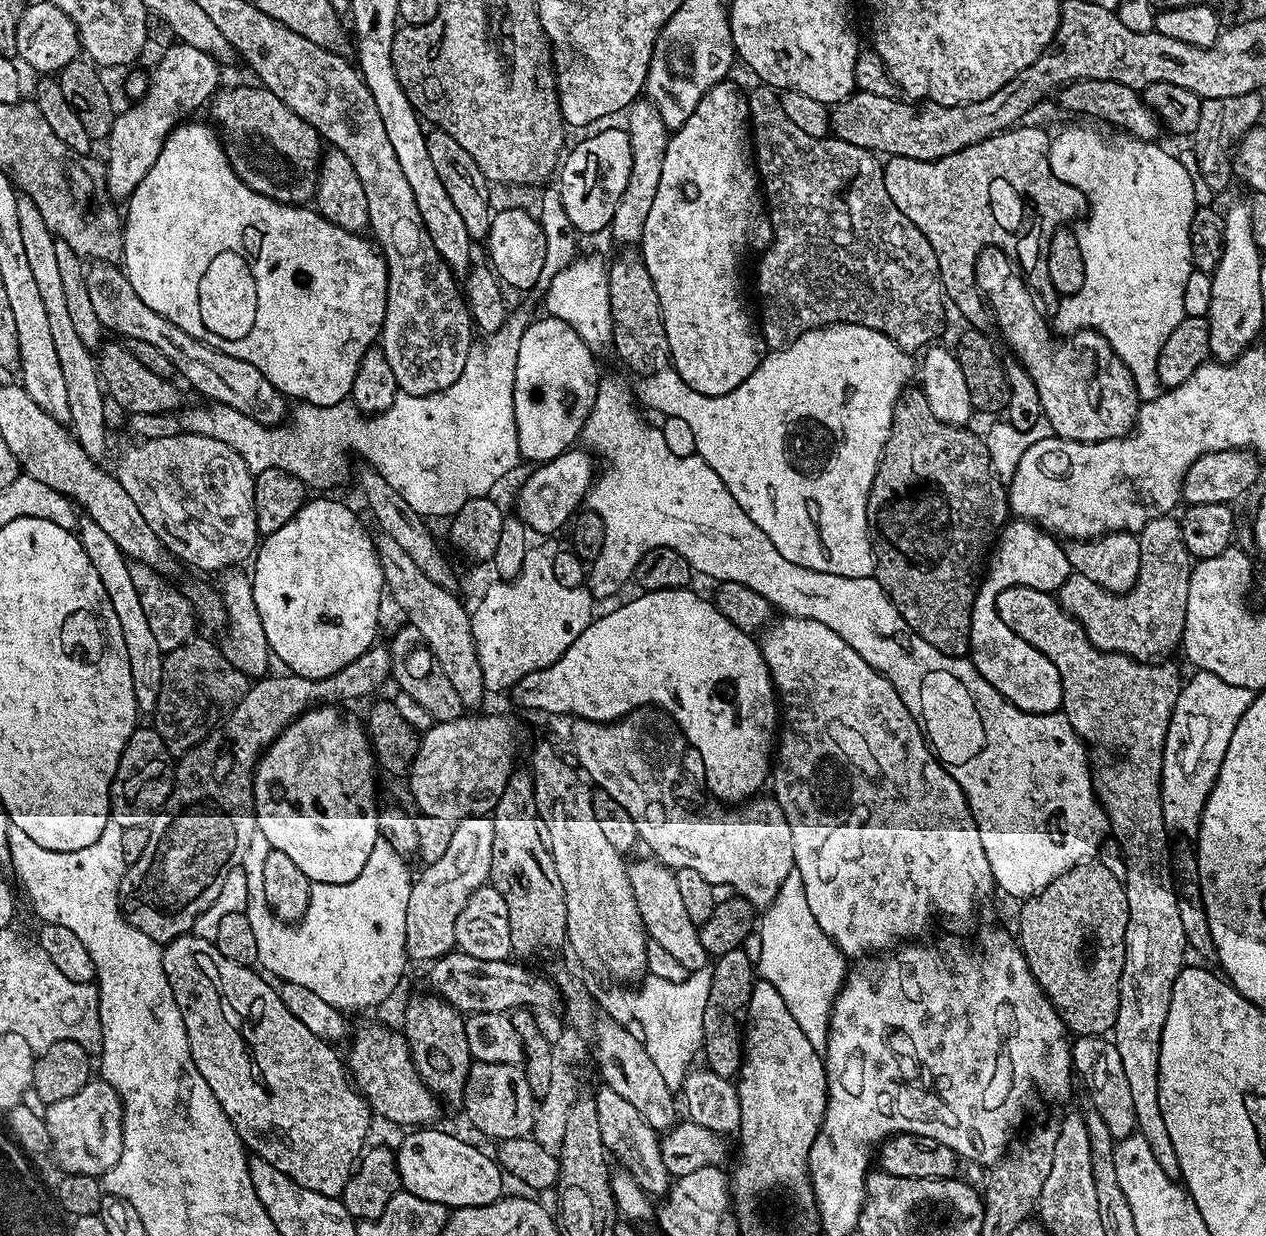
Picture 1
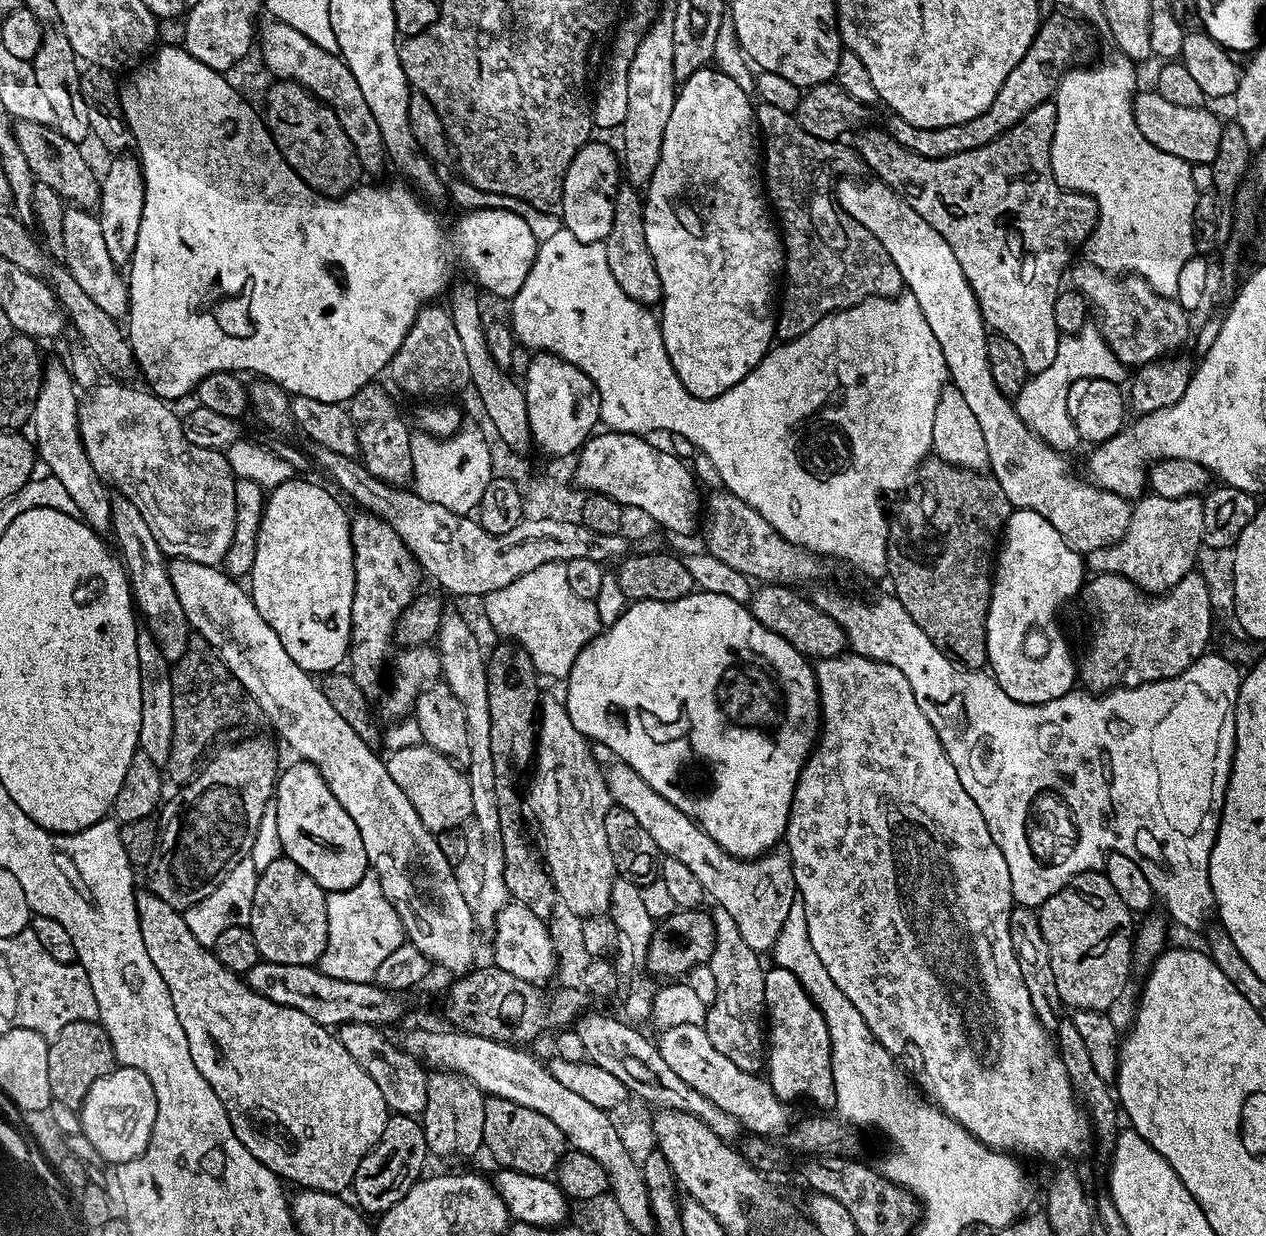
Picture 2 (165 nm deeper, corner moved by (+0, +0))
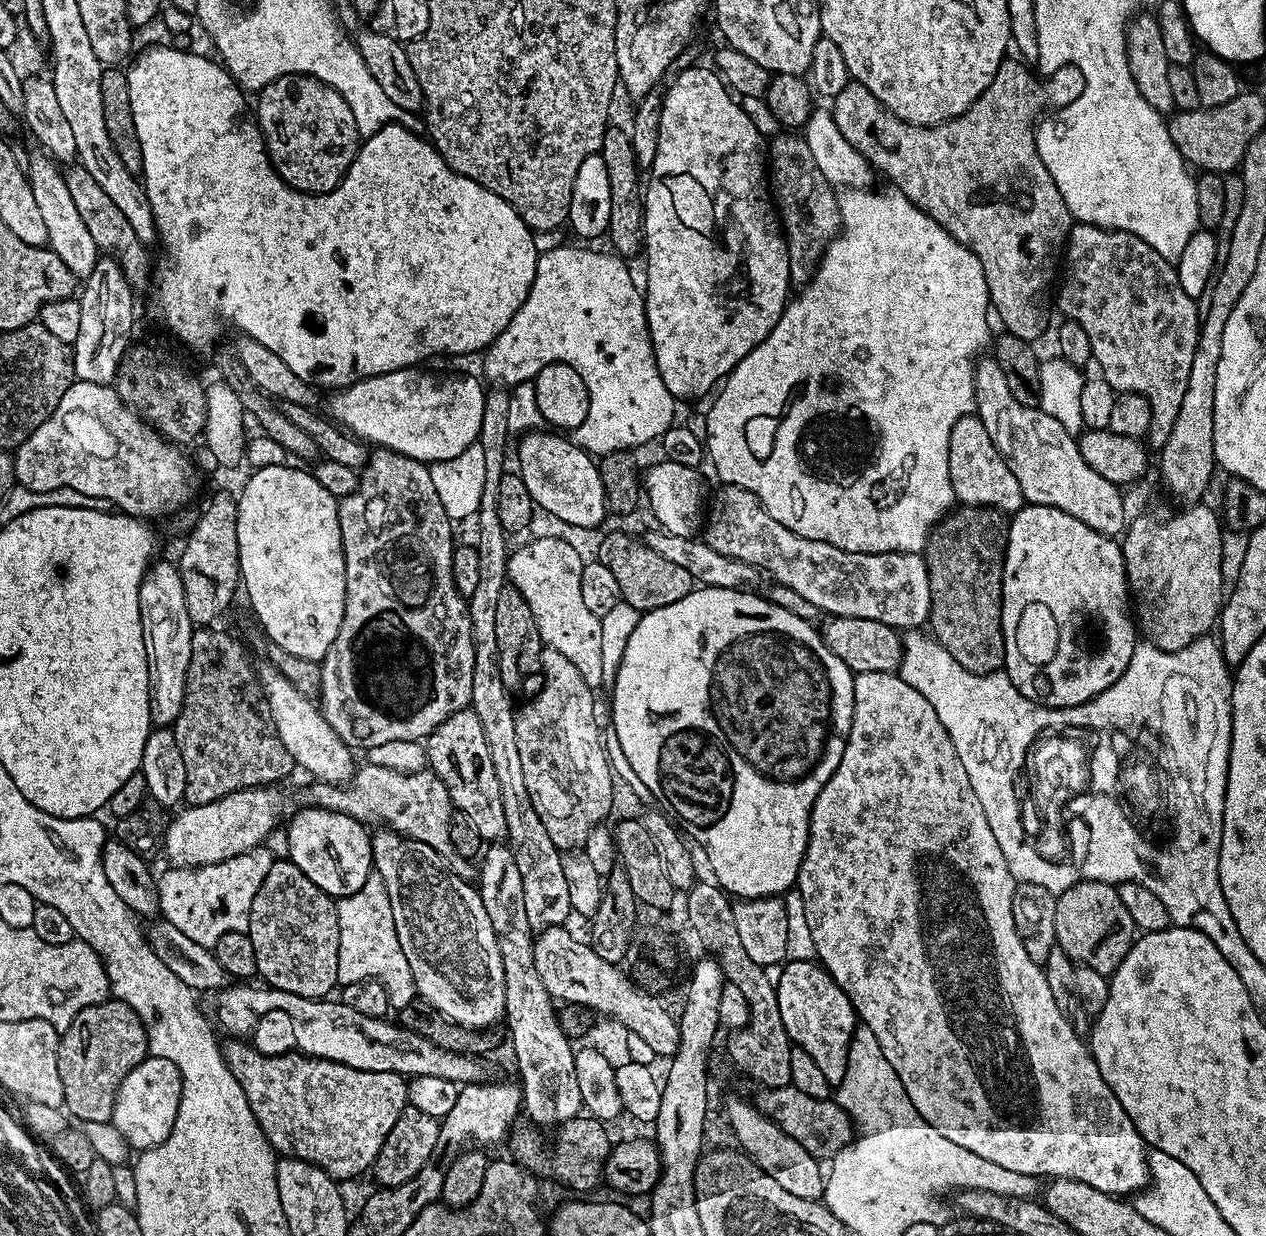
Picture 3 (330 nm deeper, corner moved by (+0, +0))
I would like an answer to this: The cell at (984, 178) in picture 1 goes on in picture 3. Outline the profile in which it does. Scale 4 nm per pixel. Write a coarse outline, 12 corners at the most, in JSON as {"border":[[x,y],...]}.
{"border":[[1006,58],[953,120],[831,101],[877,173],[982,262],[1029,342],[1073,219],[1036,149],[1084,89]]}

